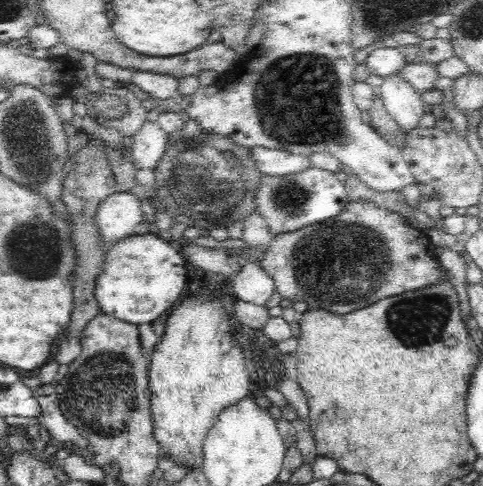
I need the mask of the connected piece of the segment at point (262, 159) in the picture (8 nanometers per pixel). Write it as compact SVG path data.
M262 147L251 149L261 175L290 176L311 167L311 160L306 155Z

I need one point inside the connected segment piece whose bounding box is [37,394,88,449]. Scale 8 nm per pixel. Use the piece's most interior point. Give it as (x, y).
(61, 430)

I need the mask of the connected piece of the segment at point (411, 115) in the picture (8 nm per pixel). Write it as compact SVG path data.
M400 71L387 76L380 87L383 104L388 114L398 123L401 134L418 127L418 121L425 113L421 94L402 77Z

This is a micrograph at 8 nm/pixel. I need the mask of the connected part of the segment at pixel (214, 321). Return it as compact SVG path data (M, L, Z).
M202 294L202 296L194 296L194 298L184 299L182 298L179 305L173 308L168 318L166 319L166 330L164 334L159 338L158 344L153 350L151 350L150 367L148 367L148 378L149 378L149 390L151 394L151 413L153 422L153 438L158 442L159 446L162 446L164 450L168 450L168 454L172 454L174 462L178 464L184 464L186 468L194 468L194 466L202 466L203 464L203 440L206 438L208 431L214 426L218 420L220 410L222 408L228 408L231 404L234 404L237 400L246 397L248 392L248 380L250 380L250 368L248 368L248 360L244 356L244 352L240 350L238 346L238 340L234 338L234 326L232 323L235 322L232 312L231 305L233 304L233 294L229 296L228 300L220 299L204 299L199 300L200 297L209 297L209 294Z

